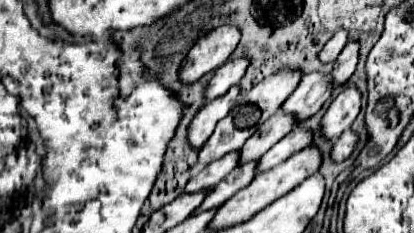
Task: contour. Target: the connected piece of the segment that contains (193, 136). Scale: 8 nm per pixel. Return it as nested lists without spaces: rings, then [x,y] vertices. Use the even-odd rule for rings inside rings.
[[[231,86],[227,94],[215,98],[213,102],[207,102],[205,108],[201,108],[193,116],[193,120],[187,126],[187,142],[191,148],[201,148],[207,142],[215,124],[227,116],[227,112],[231,110],[231,104],[235,104],[237,96],[239,96],[239,86]]]

